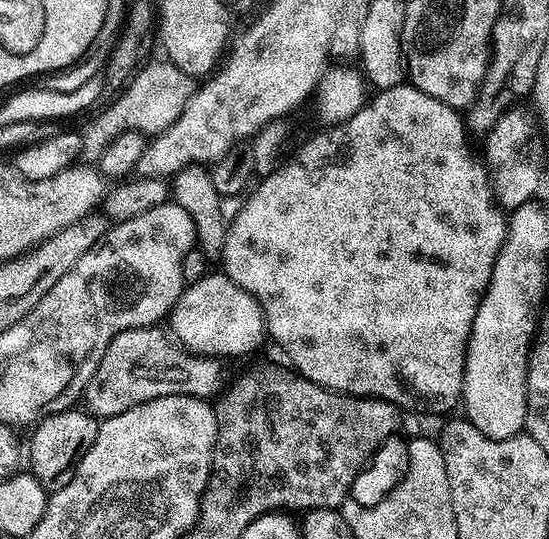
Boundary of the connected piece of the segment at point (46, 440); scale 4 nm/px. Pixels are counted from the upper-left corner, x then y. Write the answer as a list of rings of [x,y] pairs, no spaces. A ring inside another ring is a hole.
[[[78,409],[62,410],[58,414],[47,413],[34,428],[28,470],[48,492],[64,488],[68,480],[72,480],[80,460],[84,460],[84,452],[88,452],[88,448],[92,448],[92,440],[96,440],[99,419],[85,409]]]

